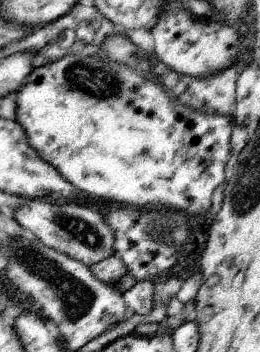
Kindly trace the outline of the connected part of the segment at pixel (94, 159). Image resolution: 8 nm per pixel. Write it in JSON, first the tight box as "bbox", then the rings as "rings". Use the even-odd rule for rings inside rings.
{"bbox":[16,54,232,216],"rings":[[[68,54],[68,56],[62,56],[56,62],[34,68],[32,74],[26,76],[26,84],[16,92],[16,122],[26,132],[28,142],[38,152],[38,156],[42,156],[46,162],[50,162],[62,174],[62,178],[66,178],[76,190],[84,192],[92,200],[114,202],[114,204],[120,204],[120,206],[124,204],[126,208],[138,208],[138,210],[166,208],[166,210],[174,210],[176,216],[180,216],[182,210],[186,212],[184,216],[200,216],[210,206],[212,190],[224,180],[224,174],[226,174],[224,166],[226,166],[226,162],[230,158],[228,142],[230,142],[232,126],[224,116],[218,116],[218,114],[212,114],[212,112],[190,110],[190,106],[182,106],[182,102],[176,102],[160,82],[144,78],[142,72],[136,72],[134,68],[128,68],[126,64],[106,62],[100,56],[80,58],[76,54]]]}

